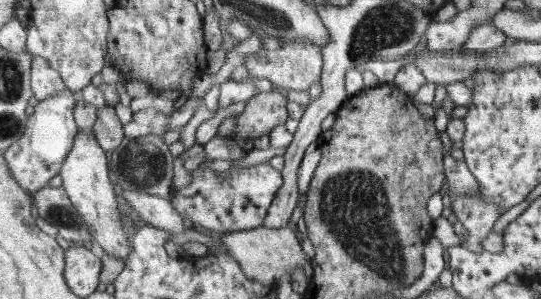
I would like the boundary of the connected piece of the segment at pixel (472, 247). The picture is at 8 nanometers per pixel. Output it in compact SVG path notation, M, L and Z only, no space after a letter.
M447 155L445 157L445 171L449 182L449 196L451 196L452 206L457 218L459 228L467 230L466 244L471 252L483 251L483 239L489 237L493 225L497 223L497 219L502 214L502 210L494 204L489 204L482 199L477 177L471 173L469 165L466 161L457 161L455 157Z

